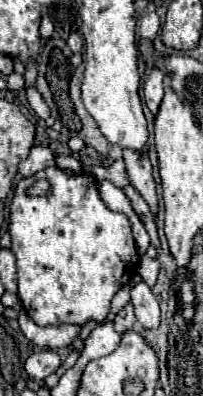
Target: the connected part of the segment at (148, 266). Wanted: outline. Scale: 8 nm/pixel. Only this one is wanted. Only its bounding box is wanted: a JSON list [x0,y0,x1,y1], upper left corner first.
[139,259,159,287]

